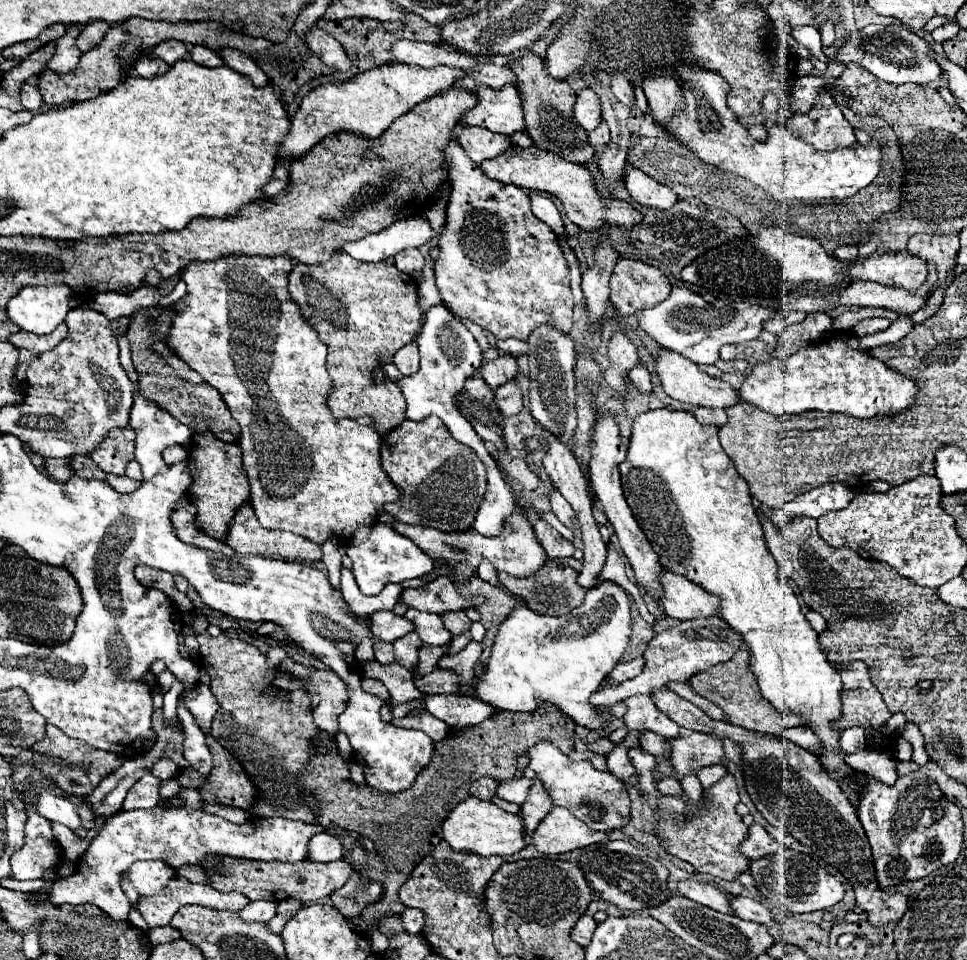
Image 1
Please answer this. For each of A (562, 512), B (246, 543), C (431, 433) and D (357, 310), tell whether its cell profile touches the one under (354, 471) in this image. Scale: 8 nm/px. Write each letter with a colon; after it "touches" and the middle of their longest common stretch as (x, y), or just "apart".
A: apart
B: touches (281, 529)
C: touches (388, 476)
D: touches (321, 343)

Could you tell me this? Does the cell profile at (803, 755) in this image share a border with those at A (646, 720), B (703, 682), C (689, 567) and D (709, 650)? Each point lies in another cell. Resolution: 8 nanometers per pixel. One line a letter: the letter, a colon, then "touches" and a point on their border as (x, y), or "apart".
A: touches (664, 713)
B: touches (758, 733)
C: touches (827, 771)
D: touches (655, 687)

